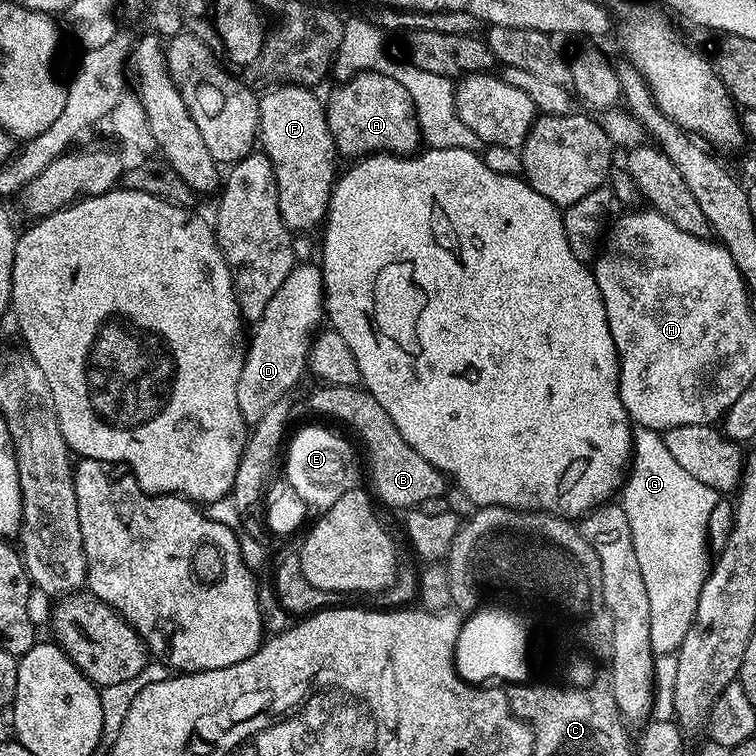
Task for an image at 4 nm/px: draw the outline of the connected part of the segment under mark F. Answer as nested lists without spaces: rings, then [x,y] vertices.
[[[281,84],[267,89],[259,97],[260,131],[258,144],[262,151],[272,160],[274,174],[277,178],[278,206],[285,225],[293,233],[308,232],[311,228],[319,229],[328,214],[328,203],[332,197],[332,186],[338,179],[338,153],[336,143],[330,134],[328,113],[323,99],[315,96],[311,87],[302,84]]]

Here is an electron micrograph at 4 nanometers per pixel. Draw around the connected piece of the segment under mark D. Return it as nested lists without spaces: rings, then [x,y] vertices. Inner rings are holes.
[[[297,263],[274,293],[274,298],[266,305],[265,313],[255,321],[256,333],[251,333],[246,344],[242,374],[238,374],[238,410],[242,410],[245,425],[254,426],[262,418],[266,418],[266,410],[285,399],[288,391],[300,380],[300,375],[308,368],[308,352],[312,349],[312,341],[325,319],[324,310],[324,274],[315,263]]]

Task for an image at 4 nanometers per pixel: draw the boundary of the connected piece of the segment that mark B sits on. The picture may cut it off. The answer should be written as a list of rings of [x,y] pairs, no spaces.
[[[330,384],[319,386],[308,396],[308,404],[320,416],[333,416],[344,424],[349,424],[360,435],[364,448],[368,451],[368,468],[372,471],[372,488],[375,499],[380,500],[388,508],[404,508],[403,510],[419,509],[426,498],[438,498],[445,495],[450,488],[450,481],[444,473],[438,471],[390,422],[390,414],[382,410],[378,398],[374,398],[363,386],[351,388]]]

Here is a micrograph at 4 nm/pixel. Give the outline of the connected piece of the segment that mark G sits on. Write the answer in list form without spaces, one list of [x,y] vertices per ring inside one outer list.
[[[635,425],[632,453],[632,463],[620,490],[620,505],[630,525],[634,554],[646,587],[651,650],[655,655],[675,653],[692,625],[698,595],[711,572],[708,528],[718,492],[686,474],[671,457],[657,429]]]

